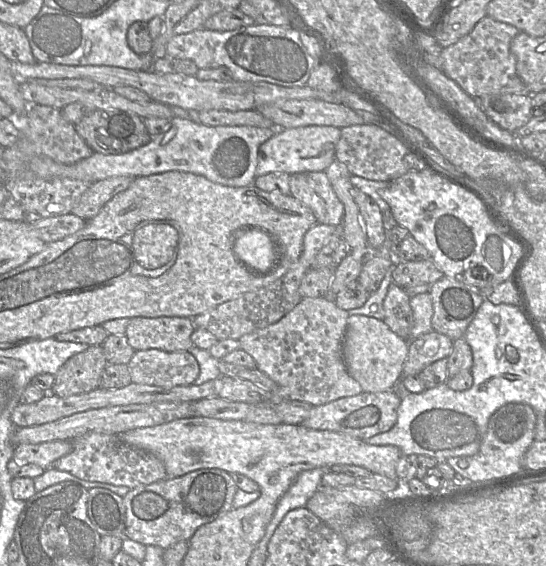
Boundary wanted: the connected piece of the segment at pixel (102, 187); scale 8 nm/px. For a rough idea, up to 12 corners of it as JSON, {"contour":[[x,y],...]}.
{"contour":[[118,176],[91,184],[71,213],[91,220],[134,179]]}

